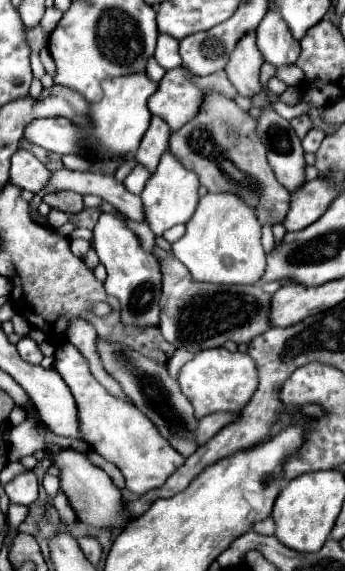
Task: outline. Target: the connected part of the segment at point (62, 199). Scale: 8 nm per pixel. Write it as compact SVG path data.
M56 191L56 193L48 193L42 197L44 203L48 203L52 209L60 209L66 213L80 213L84 209L82 205L82 195L70 193L70 191Z

